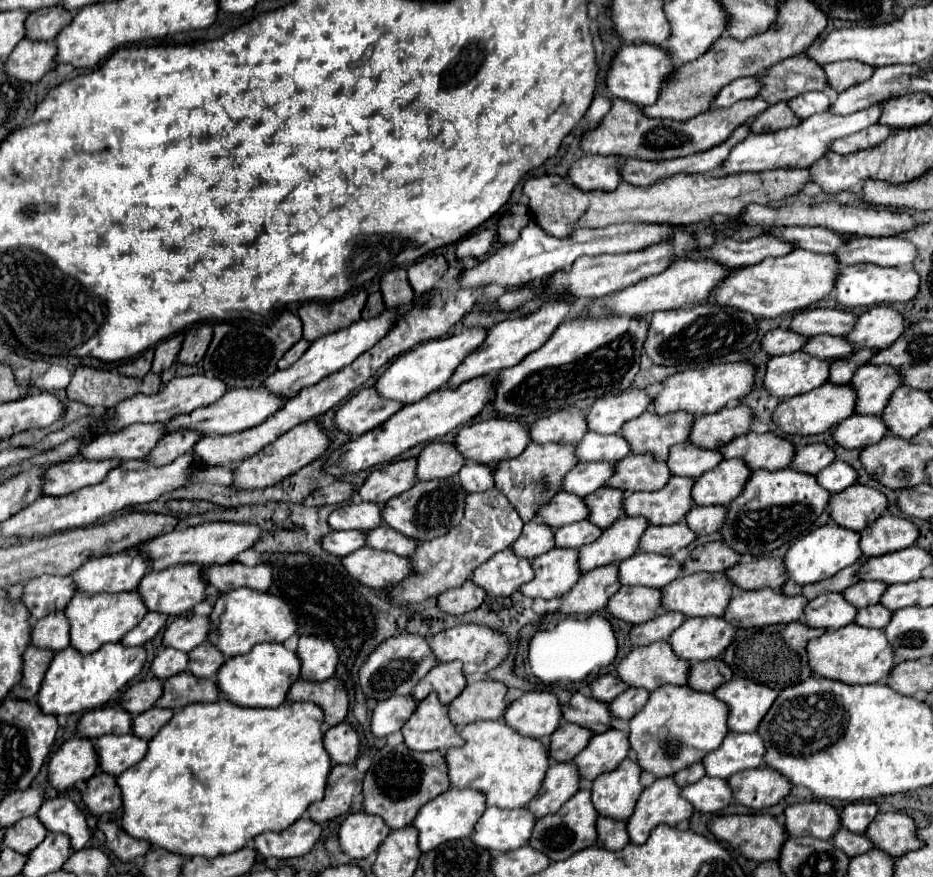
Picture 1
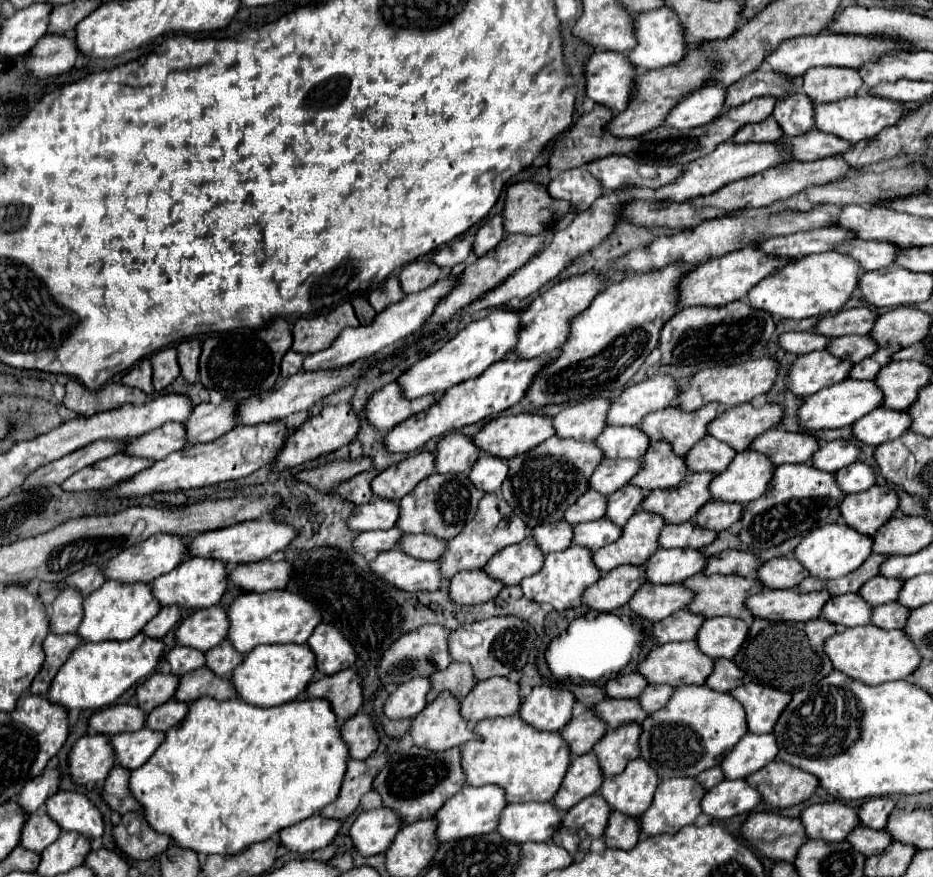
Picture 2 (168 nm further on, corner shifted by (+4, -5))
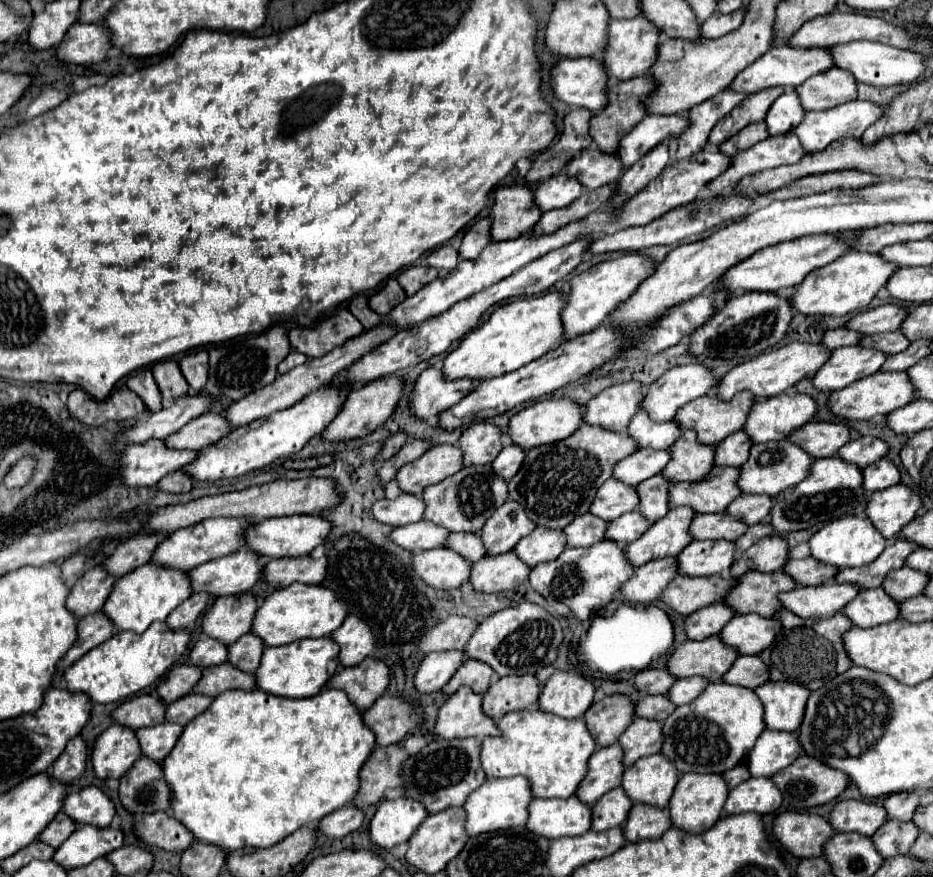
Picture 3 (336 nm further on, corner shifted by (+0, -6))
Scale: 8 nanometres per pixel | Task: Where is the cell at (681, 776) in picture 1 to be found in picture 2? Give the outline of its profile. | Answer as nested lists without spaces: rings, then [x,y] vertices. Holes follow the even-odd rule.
[[[712,767],[712,769],[706,769],[706,771],[702,771],[698,777],[696,777],[696,781],[704,787],[704,789],[710,789],[710,787],[714,787],[716,783],[720,783],[724,777],[722,777],[722,771],[718,769],[718,767]]]

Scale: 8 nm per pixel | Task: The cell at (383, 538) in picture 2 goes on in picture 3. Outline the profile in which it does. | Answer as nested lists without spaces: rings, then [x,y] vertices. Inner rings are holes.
[[[420,520],[416,524],[406,524],[392,530],[392,542],[398,546],[418,552],[418,550],[432,550],[442,548],[450,536],[450,530],[444,530],[442,526],[436,526],[434,522]]]

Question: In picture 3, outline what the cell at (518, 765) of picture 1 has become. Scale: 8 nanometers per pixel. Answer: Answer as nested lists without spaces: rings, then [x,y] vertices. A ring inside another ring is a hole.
[[[538,708],[534,710],[520,710],[520,712],[508,712],[504,718],[498,720],[498,726],[502,730],[502,736],[498,738],[486,738],[482,742],[482,768],[486,768],[488,778],[500,778],[500,776],[526,776],[532,784],[536,798],[570,798],[582,778],[588,772],[588,758],[596,750],[596,742],[592,734],[588,732],[584,718],[566,720],[556,714],[546,714]]]

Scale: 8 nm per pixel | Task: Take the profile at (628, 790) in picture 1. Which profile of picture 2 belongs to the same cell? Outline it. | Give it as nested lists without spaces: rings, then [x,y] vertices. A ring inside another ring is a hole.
[[[640,757],[630,761],[620,775],[606,777],[598,789],[598,795],[610,805],[612,811],[628,817],[640,817],[654,797],[658,775]]]

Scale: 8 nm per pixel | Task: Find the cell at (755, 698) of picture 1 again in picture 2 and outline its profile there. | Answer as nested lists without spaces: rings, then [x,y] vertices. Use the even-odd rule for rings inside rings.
[[[758,683],[740,685],[732,689],[730,695],[742,703],[750,733],[770,733],[770,729],[774,729],[778,713],[782,713],[782,707],[786,707],[792,697],[786,691]]]

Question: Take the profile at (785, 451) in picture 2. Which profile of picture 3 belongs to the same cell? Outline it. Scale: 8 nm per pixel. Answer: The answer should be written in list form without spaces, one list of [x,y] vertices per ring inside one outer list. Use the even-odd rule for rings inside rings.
[[[810,422],[802,430],[796,430],[790,440],[808,450],[808,454],[814,454],[814,458],[826,458],[836,456],[836,452],[850,442],[850,428],[834,422]]]

